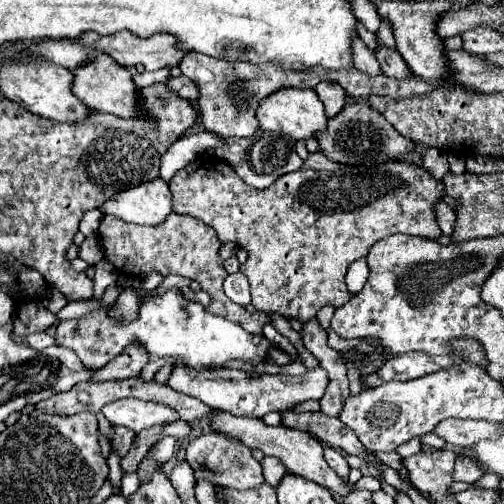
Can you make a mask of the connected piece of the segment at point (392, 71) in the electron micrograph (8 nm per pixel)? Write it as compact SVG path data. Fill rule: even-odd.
M378 44L376 58L380 60L380 66L384 68L384 76L396 78L396 80L406 80L412 76L412 70L404 62L404 58L396 50L388 50L382 44Z

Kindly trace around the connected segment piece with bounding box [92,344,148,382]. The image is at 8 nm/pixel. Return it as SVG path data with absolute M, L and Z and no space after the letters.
M132 344L124 356L118 356L116 360L108 362L104 368L92 372L92 380L96 382L108 382L108 380L124 380L138 376L144 364L148 362L148 356L144 356L144 348L140 344Z

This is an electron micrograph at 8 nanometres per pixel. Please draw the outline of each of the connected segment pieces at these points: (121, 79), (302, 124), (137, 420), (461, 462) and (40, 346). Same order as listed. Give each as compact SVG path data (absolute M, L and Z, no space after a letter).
M98 54L88 64L72 70L76 84L72 84L72 90L84 104L88 104L90 110L96 112L110 112L120 118L144 118L144 110L140 108L140 94L136 92L138 86L132 80L132 74L128 68L120 66L114 58L108 54Z
M286 88L280 90L278 94L272 94L264 104L258 108L258 120L262 130L278 132L278 134L288 134L294 140L312 140L316 134L322 134L326 130L326 114L324 106L318 100L314 90L298 90L298 88Z
M116 400L106 404L102 412L110 424L126 426L136 434L158 424L170 424L180 420L176 410L168 408L166 404L144 400Z
M458 456L456 458L454 474L452 474L456 482L468 482L468 484L472 484L472 482L480 480L482 474L484 474L484 470L474 460L470 460L466 456Z
M45 332L30 334L26 340L29 346L37 352L41 352L42 350L54 345L55 343L54 337L46 334Z

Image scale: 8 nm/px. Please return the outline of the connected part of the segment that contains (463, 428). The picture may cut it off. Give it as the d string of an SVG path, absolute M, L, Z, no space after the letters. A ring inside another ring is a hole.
M448 418L442 420L432 432L440 438L444 438L452 446L472 446L478 440L492 438L500 434L502 424L488 424L484 420L458 420L458 418Z

